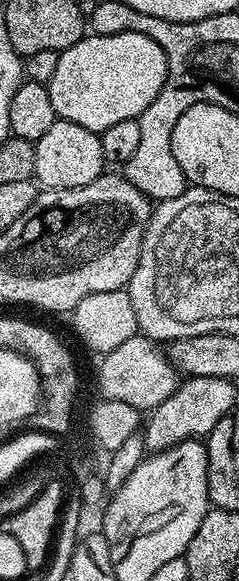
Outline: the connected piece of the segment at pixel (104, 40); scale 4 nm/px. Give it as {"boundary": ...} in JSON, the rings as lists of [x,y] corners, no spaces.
{"boundary":[[[124,31],[86,35],[69,49],[61,50],[57,58],[55,75],[51,75],[48,84],[51,107],[55,107],[60,120],[87,127],[92,133],[100,135],[114,123],[123,123],[123,119],[140,117],[143,110],[155,99],[155,95],[159,95],[159,91],[165,86],[168,74],[169,68],[163,47],[159,47],[159,43],[155,43],[155,39],[147,35]]]}

